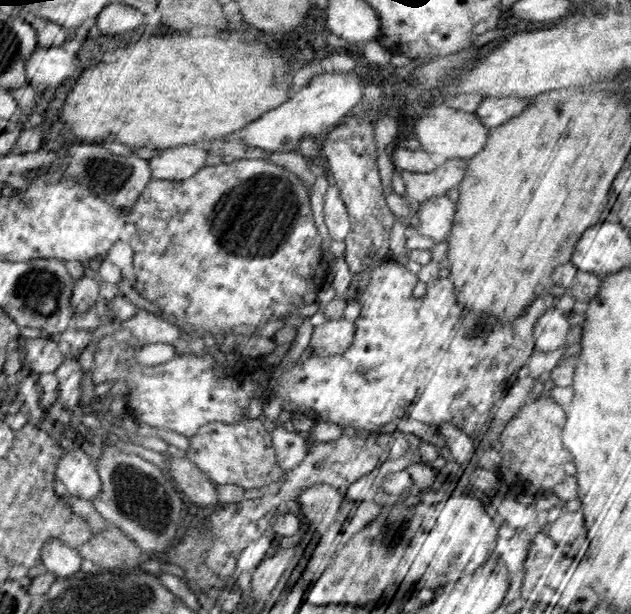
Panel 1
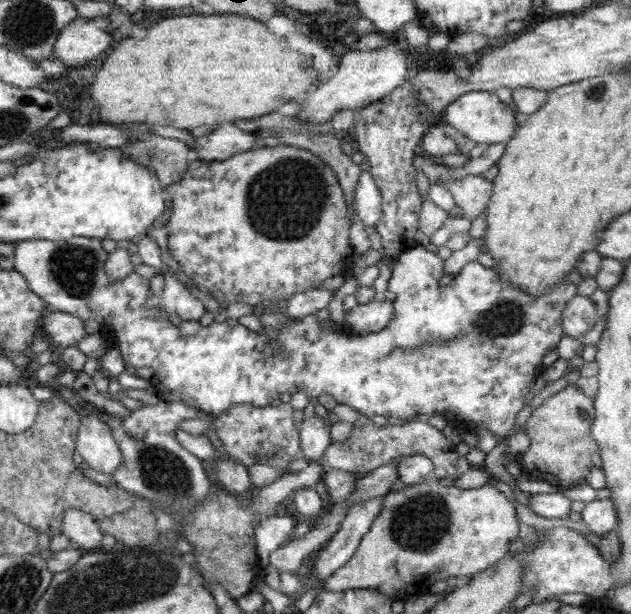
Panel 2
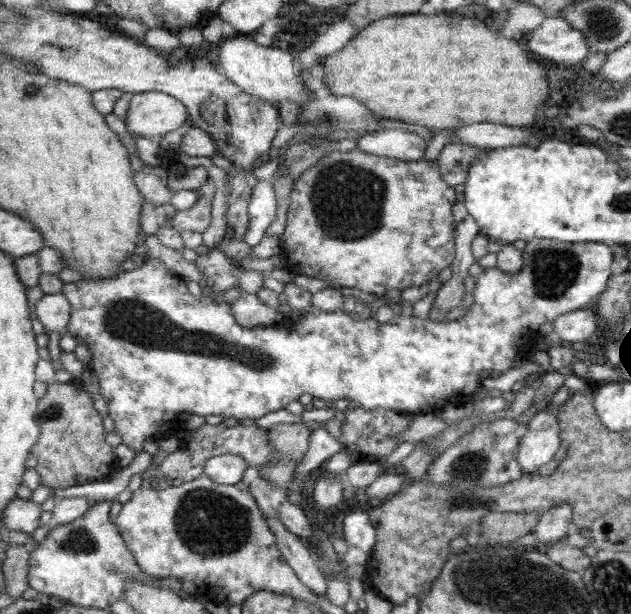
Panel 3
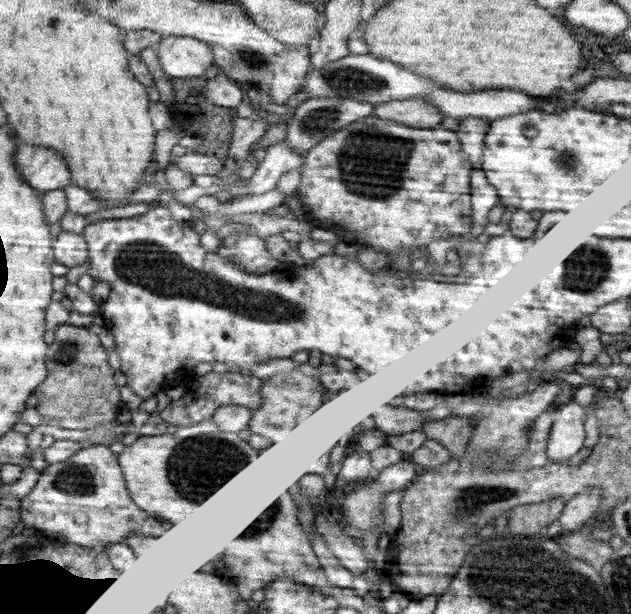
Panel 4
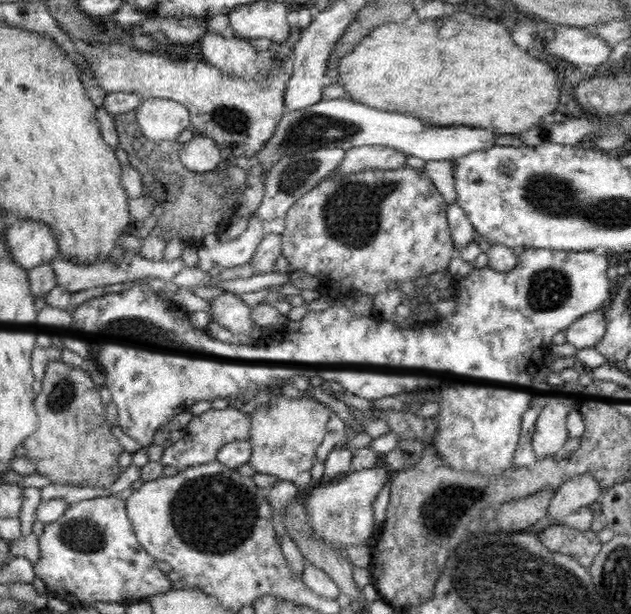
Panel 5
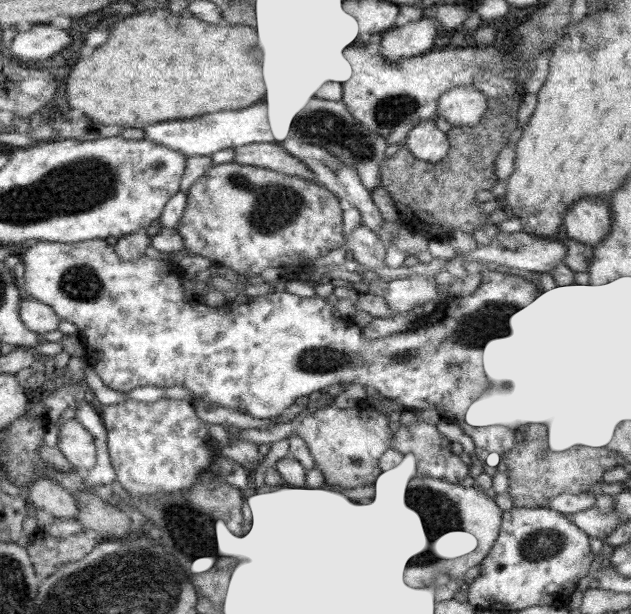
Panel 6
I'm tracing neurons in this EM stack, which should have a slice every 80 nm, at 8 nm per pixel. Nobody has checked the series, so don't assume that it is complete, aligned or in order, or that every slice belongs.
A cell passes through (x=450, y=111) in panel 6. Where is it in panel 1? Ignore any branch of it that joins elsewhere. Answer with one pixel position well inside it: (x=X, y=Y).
(x=454, y=134)

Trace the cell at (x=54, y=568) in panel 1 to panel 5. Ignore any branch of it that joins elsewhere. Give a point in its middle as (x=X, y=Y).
(x=578, y=492)

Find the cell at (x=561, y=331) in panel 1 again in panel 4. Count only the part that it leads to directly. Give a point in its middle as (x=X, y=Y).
(x=72, y=251)

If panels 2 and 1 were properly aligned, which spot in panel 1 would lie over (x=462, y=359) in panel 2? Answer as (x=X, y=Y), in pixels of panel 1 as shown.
(x=432, y=373)

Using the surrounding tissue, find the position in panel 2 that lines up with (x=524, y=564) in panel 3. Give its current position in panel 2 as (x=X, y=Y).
(x=106, y=564)

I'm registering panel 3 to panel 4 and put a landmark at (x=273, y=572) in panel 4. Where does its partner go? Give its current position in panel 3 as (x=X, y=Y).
(x=253, y=592)

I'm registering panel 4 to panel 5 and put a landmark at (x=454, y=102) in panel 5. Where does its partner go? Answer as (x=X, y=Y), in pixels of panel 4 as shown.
(x=483, y=64)

